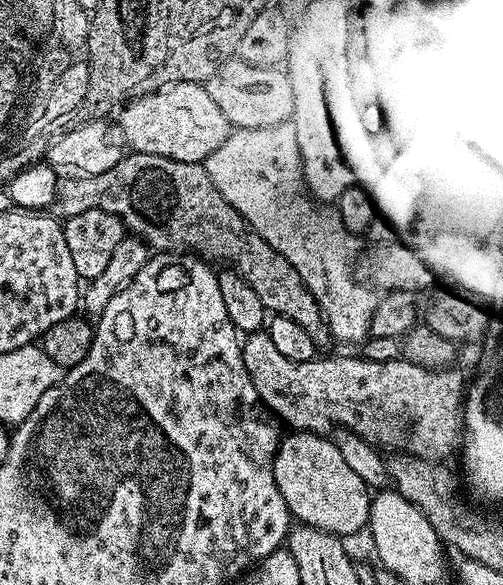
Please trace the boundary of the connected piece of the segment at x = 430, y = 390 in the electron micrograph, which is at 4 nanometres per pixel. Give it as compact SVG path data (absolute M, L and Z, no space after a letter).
M264 330L251 333L243 341L242 353L246 374L250 374L250 382L254 382L254 390L258 390L261 404L268 407L268 411L277 421L285 420L289 429L316 432L316 404L320 408L328 404L329 414L340 423L341 429L358 434L373 446L385 444L392 448L388 450L396 454L444 462L452 451L457 451L461 443L466 380L456 372L448 372L452 370L423 368L403 358L383 362L356 358L349 368L344 360L320 360L321 358L299 364L278 354L271 335Z

